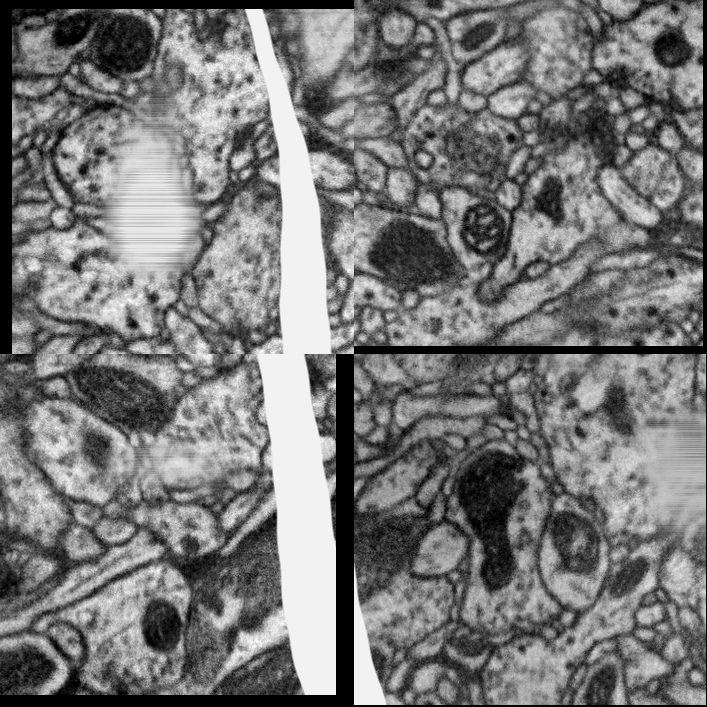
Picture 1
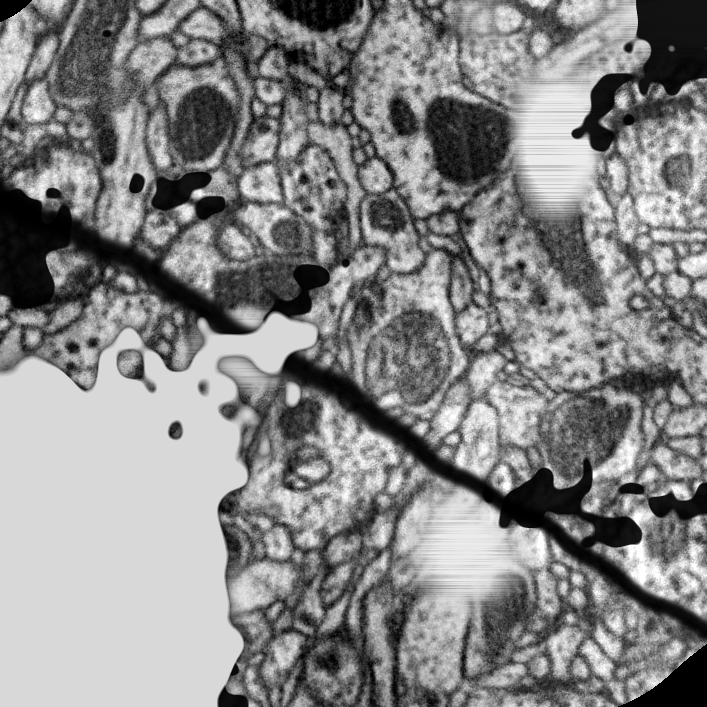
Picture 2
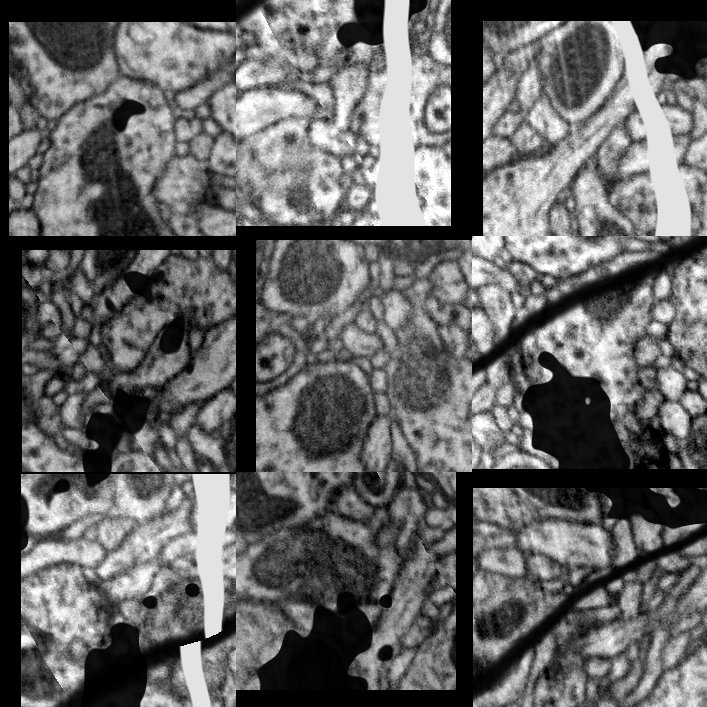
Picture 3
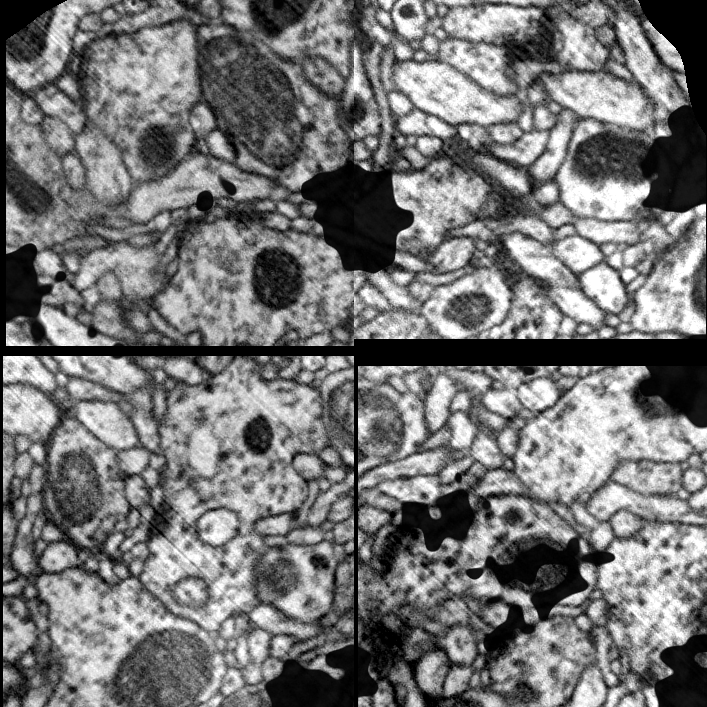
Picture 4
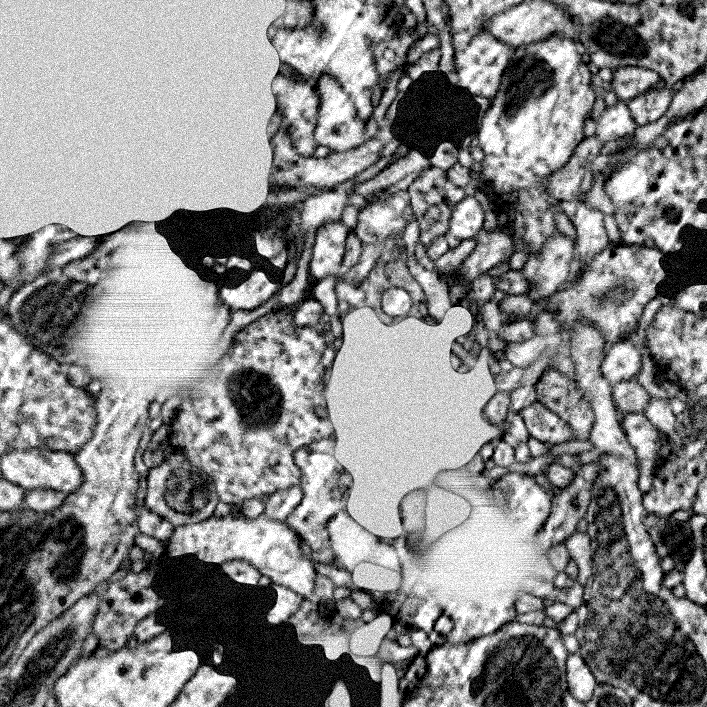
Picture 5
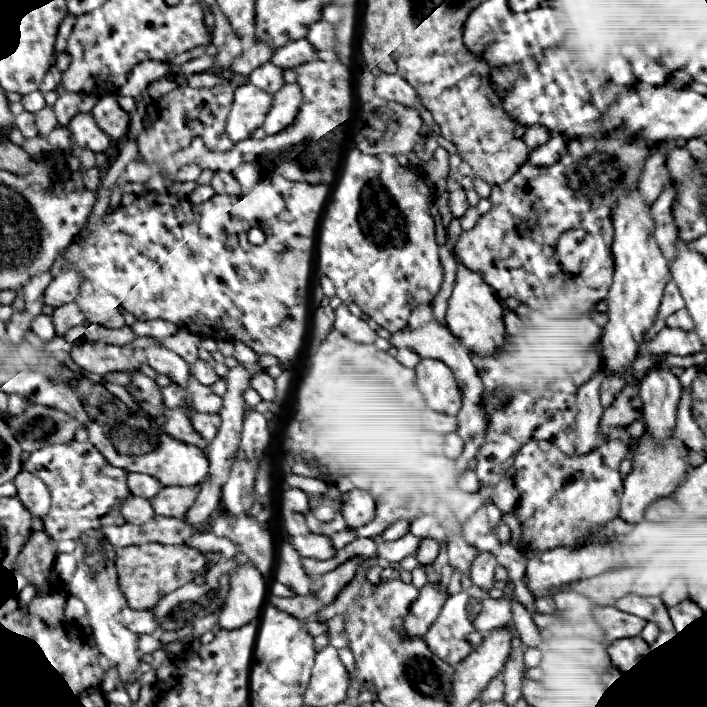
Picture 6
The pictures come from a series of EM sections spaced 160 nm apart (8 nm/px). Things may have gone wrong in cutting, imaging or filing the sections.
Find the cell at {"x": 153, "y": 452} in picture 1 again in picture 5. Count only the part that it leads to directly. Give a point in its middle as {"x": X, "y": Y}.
{"x": 242, "y": 421}

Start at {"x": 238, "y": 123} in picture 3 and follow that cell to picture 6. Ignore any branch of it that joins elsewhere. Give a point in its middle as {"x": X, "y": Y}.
{"x": 248, "y": 105}

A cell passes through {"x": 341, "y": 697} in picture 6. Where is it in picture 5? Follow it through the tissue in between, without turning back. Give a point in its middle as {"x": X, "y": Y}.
{"x": 616, "y": 123}

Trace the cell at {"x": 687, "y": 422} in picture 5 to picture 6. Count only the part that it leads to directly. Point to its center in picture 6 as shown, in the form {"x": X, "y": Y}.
{"x": 94, "y": 583}

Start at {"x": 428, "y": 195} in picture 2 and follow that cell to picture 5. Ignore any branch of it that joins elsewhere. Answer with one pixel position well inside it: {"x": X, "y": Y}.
{"x": 537, "y": 117}

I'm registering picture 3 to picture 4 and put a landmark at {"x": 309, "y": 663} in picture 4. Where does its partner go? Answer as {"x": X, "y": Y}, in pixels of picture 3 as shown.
{"x": 387, "y": 289}

